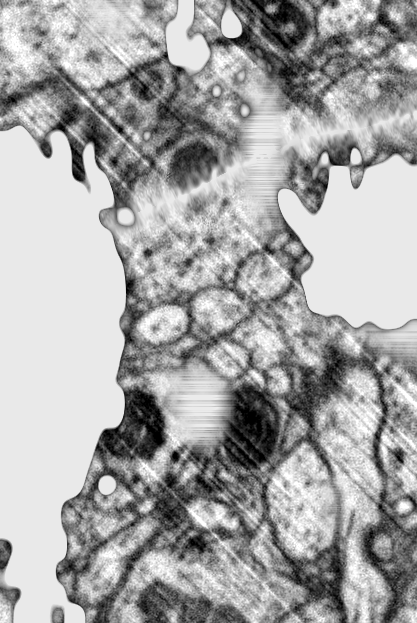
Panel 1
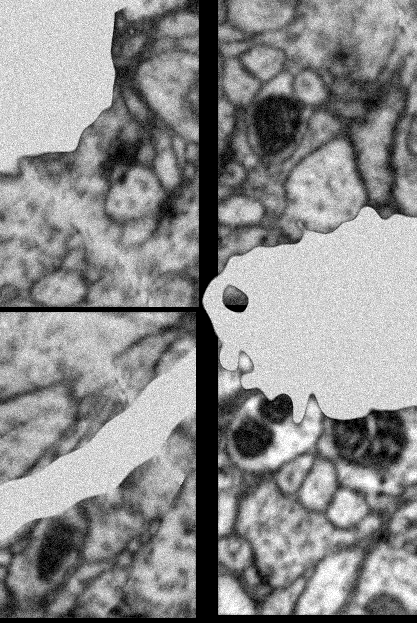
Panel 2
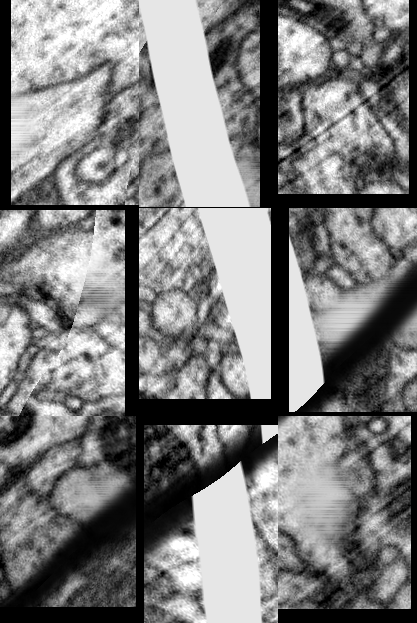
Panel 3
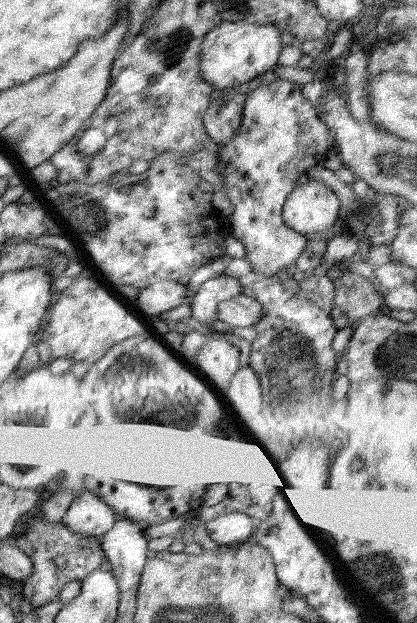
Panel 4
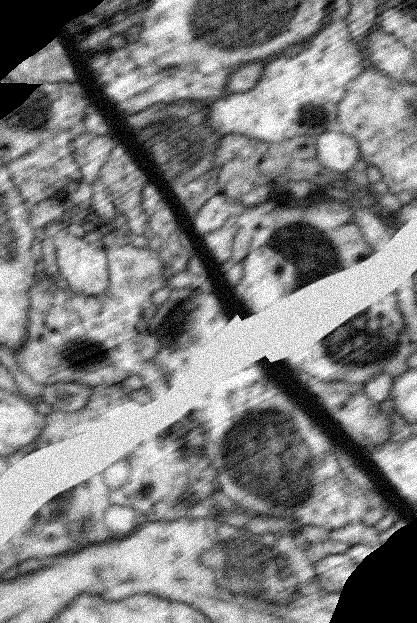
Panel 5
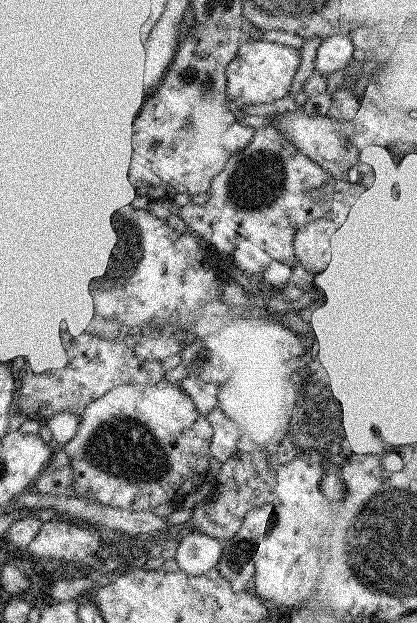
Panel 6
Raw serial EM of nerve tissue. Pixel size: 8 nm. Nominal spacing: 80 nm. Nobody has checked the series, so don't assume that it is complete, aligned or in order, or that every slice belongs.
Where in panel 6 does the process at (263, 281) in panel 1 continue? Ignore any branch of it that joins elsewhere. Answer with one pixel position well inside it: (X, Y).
(215, 358)

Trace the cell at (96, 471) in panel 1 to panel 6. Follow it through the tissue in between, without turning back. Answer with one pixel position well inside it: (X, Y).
(59, 540)

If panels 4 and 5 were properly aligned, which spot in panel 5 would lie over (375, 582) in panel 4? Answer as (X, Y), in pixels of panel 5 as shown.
(234, 11)

